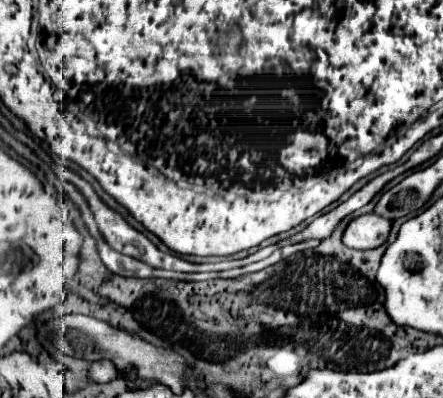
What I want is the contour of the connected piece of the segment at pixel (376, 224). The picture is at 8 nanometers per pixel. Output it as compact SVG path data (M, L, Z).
M370 213L354 217L344 229L342 239L344 245L350 249L374 249L386 241L388 231L390 231L390 221Z

